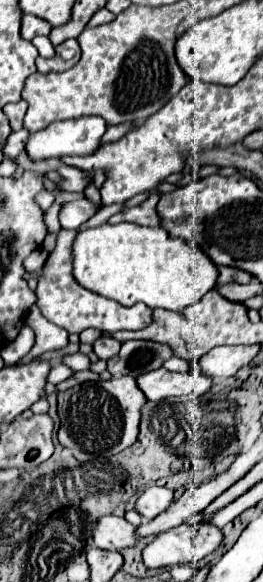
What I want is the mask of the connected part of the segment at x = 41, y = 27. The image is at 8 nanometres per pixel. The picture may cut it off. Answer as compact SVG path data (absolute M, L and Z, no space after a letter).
M22 16L22 26L20 26L20 36L24 40L32 40L34 36L48 36L48 32L52 30L52 26L48 26L48 22L44 22L42 18L32 18Z

